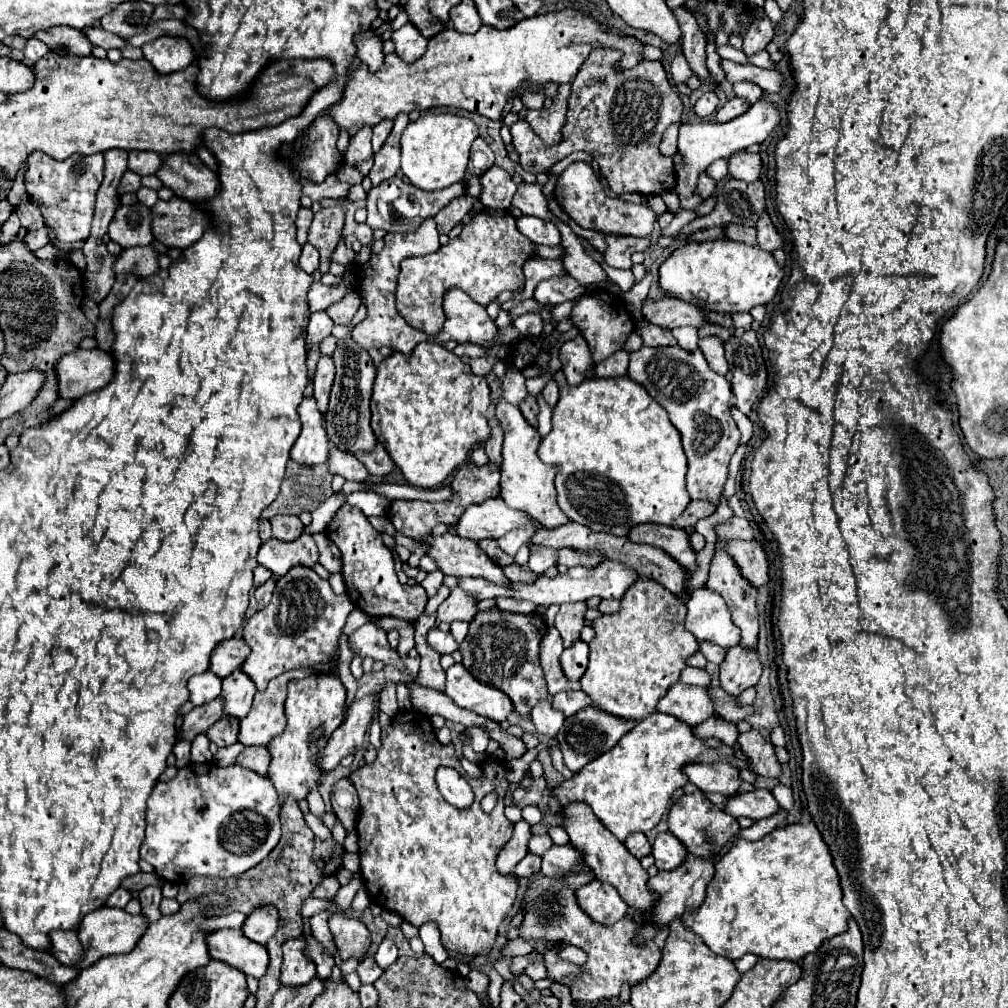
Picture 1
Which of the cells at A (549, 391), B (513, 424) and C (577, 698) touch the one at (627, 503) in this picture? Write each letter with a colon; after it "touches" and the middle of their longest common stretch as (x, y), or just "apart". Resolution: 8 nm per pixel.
A: touches (559, 393)
B: touches (554, 479)
C: apart

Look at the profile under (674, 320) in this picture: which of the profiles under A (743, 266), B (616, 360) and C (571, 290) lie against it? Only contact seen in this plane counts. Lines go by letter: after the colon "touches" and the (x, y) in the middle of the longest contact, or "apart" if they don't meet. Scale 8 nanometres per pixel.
A: touches (685, 301)
B: apart
C: apart

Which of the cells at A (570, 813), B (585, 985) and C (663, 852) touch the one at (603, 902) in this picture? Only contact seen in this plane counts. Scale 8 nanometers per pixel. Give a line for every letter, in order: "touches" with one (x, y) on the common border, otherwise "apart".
A: touches (614, 888)
B: touches (590, 917)
C: apart

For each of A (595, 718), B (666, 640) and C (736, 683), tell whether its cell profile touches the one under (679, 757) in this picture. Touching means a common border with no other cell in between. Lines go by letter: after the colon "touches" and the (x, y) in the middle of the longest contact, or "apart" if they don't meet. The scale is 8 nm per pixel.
A: touches (607, 750)
B: touches (646, 717)
C: apart

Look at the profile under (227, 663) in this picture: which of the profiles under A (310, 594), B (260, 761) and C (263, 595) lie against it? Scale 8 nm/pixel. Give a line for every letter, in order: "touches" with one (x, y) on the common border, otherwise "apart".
A: touches (249, 651)
B: apart
C: apart

